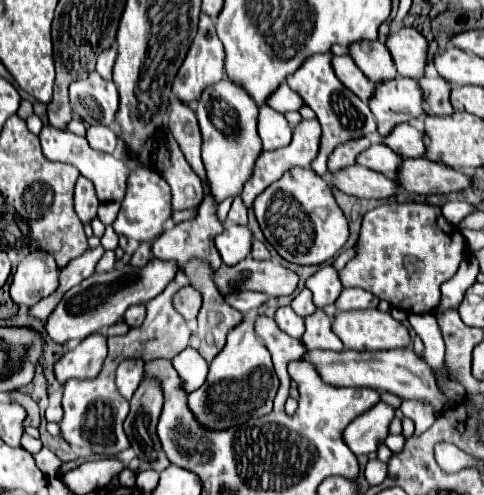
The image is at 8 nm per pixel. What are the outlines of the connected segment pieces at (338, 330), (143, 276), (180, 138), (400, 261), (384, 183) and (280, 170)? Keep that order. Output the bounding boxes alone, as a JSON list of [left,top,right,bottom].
[[333,310,409,350],[47,260,177,344],[169,100,209,186],[339,202,465,314],[331,164,397,198],[239,118,321,208]]

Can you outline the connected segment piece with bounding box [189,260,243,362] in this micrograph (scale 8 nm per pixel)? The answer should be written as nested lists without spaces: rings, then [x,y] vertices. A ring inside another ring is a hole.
[[[189,262],[189,276],[193,276],[193,286],[203,294],[203,306],[197,316],[197,352],[211,362],[225,346],[225,336],[229,328],[237,326],[243,320],[243,314],[235,308],[229,308],[223,296],[217,292],[209,266],[205,262]]]

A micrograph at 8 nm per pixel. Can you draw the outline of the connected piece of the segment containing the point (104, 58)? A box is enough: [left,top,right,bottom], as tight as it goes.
[97,46,117,80]

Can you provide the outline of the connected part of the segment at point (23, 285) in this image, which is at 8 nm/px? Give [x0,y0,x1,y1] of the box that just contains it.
[11,250,59,306]

